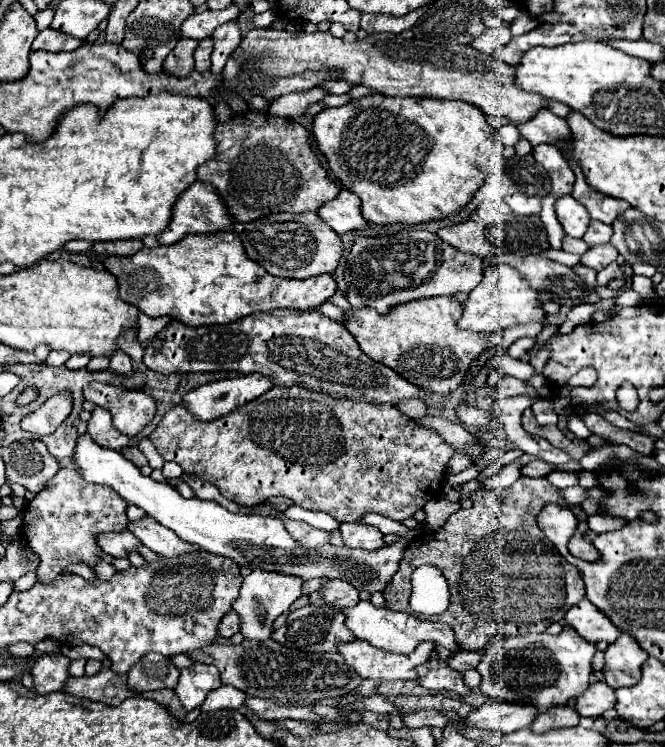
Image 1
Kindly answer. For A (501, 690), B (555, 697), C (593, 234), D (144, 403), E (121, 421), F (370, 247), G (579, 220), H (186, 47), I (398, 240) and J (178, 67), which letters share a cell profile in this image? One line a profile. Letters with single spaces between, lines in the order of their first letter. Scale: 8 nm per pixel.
A B
C
D E
F I
G
H J

